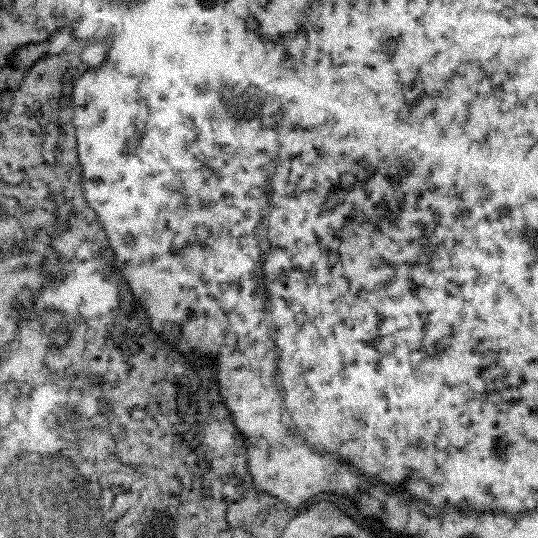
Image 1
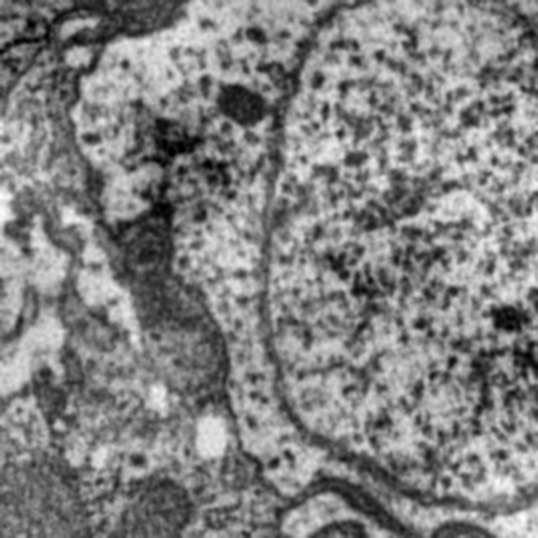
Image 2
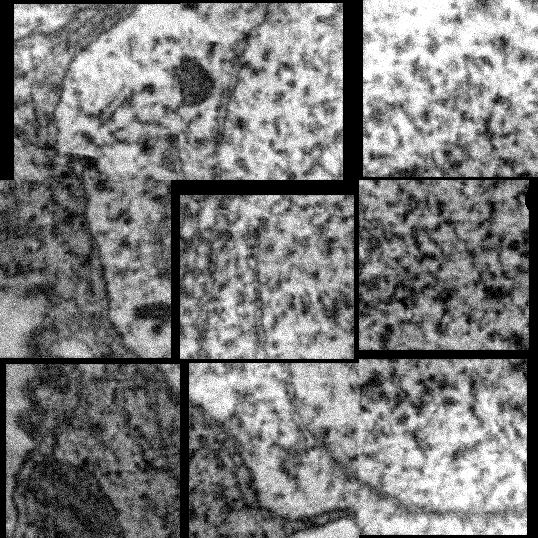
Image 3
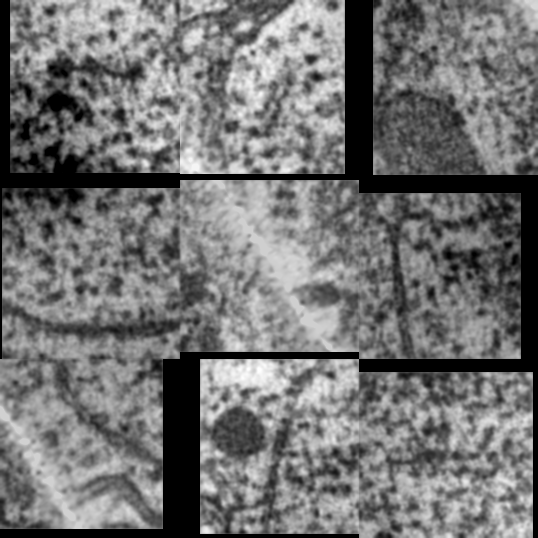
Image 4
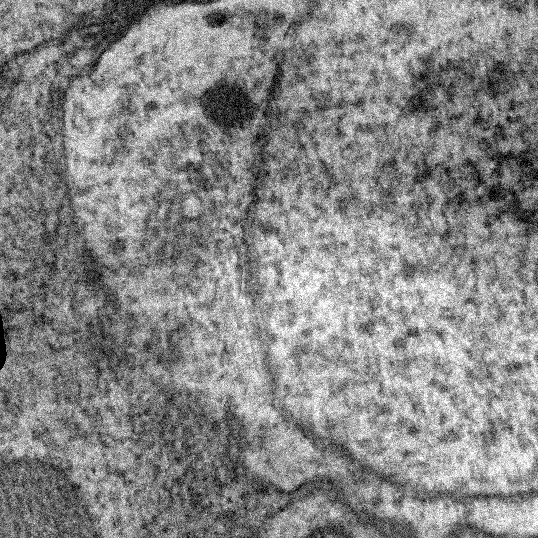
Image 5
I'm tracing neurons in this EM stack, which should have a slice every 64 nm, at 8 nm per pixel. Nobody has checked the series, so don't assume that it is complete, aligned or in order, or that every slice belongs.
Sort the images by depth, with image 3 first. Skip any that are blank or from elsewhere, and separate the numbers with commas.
3, 4, 5, 1, 2

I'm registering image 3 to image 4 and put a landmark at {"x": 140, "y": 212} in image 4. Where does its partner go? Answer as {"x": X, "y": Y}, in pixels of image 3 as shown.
{"x": 513, "y": 395}

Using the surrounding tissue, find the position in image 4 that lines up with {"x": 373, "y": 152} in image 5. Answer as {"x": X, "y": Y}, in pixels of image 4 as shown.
{"x": 15, "y": 149}

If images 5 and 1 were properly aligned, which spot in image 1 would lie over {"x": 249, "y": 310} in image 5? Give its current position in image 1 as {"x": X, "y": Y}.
{"x": 256, "y": 327}

